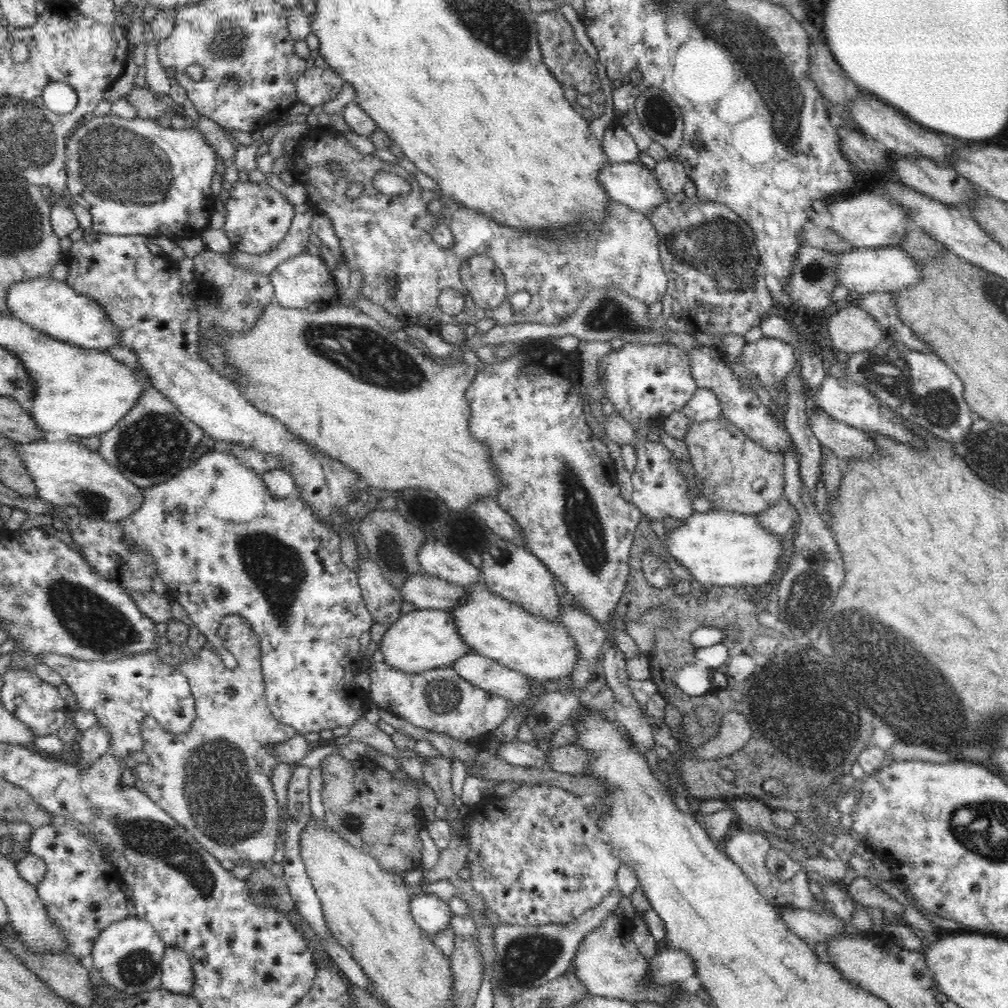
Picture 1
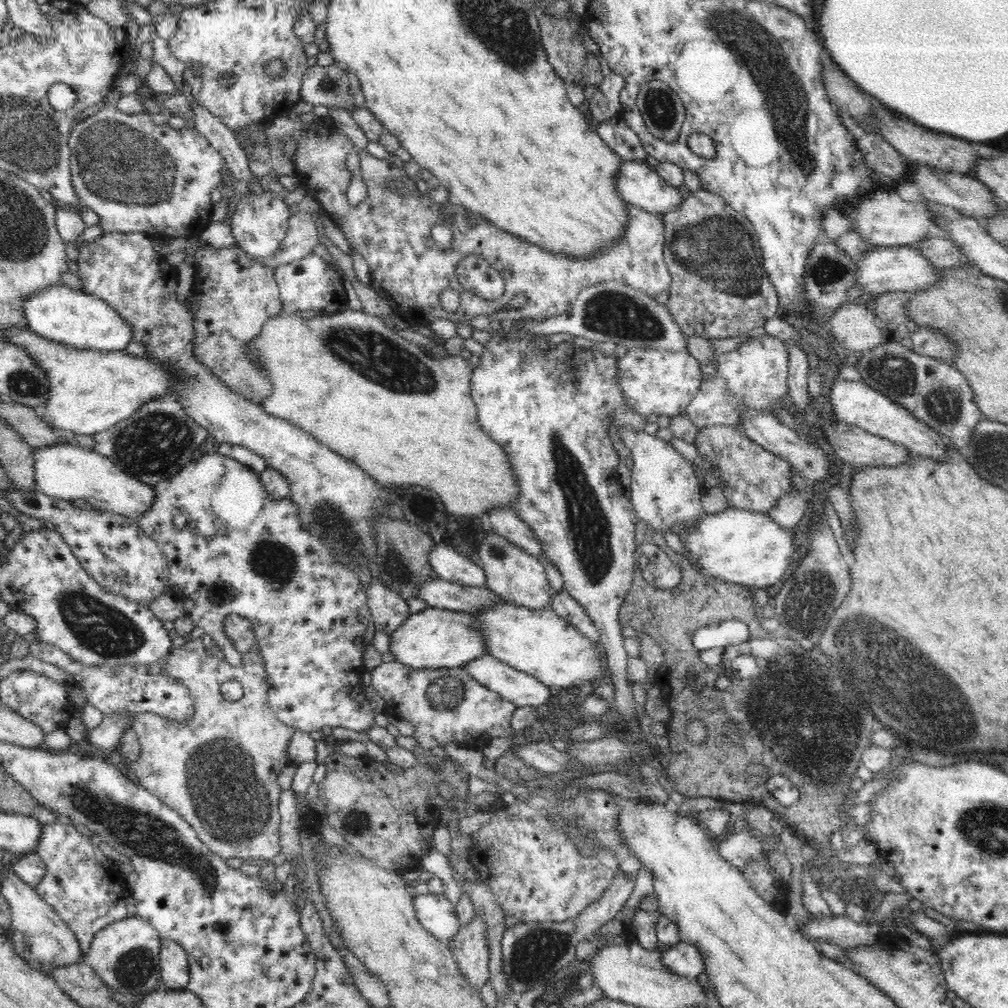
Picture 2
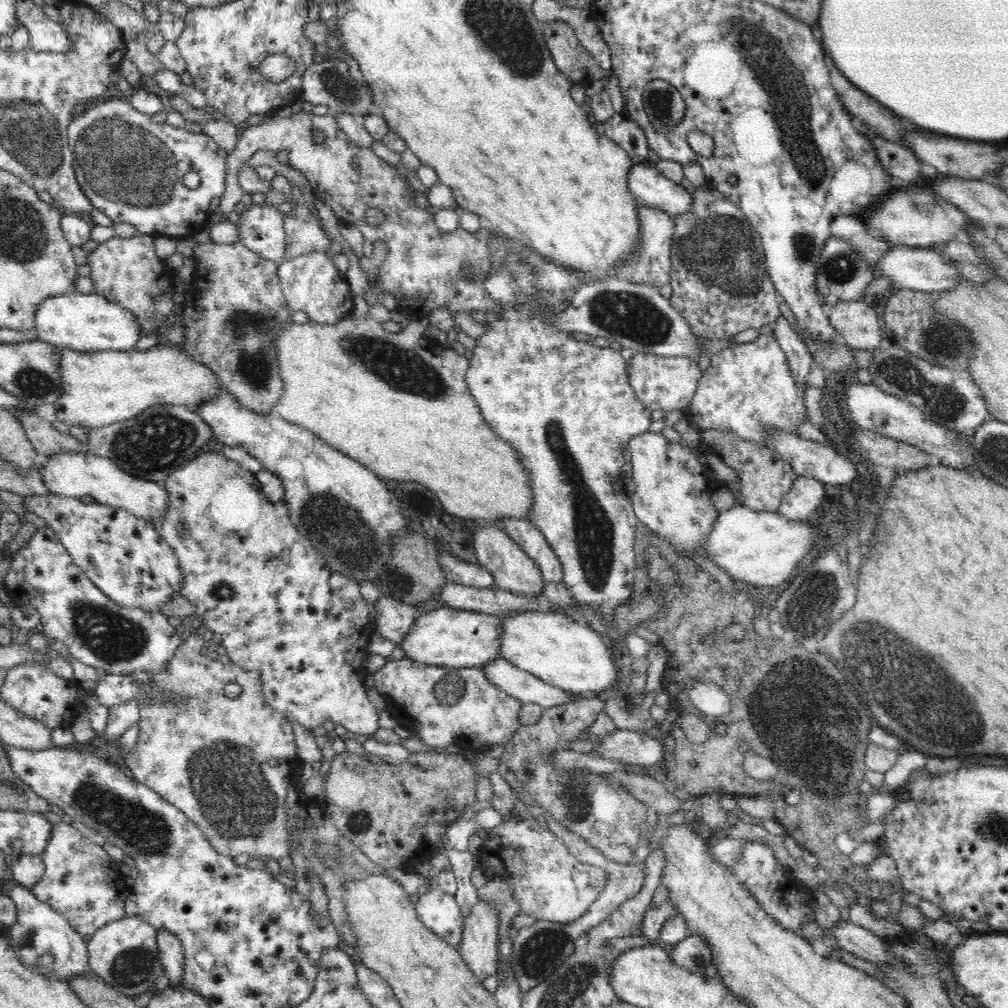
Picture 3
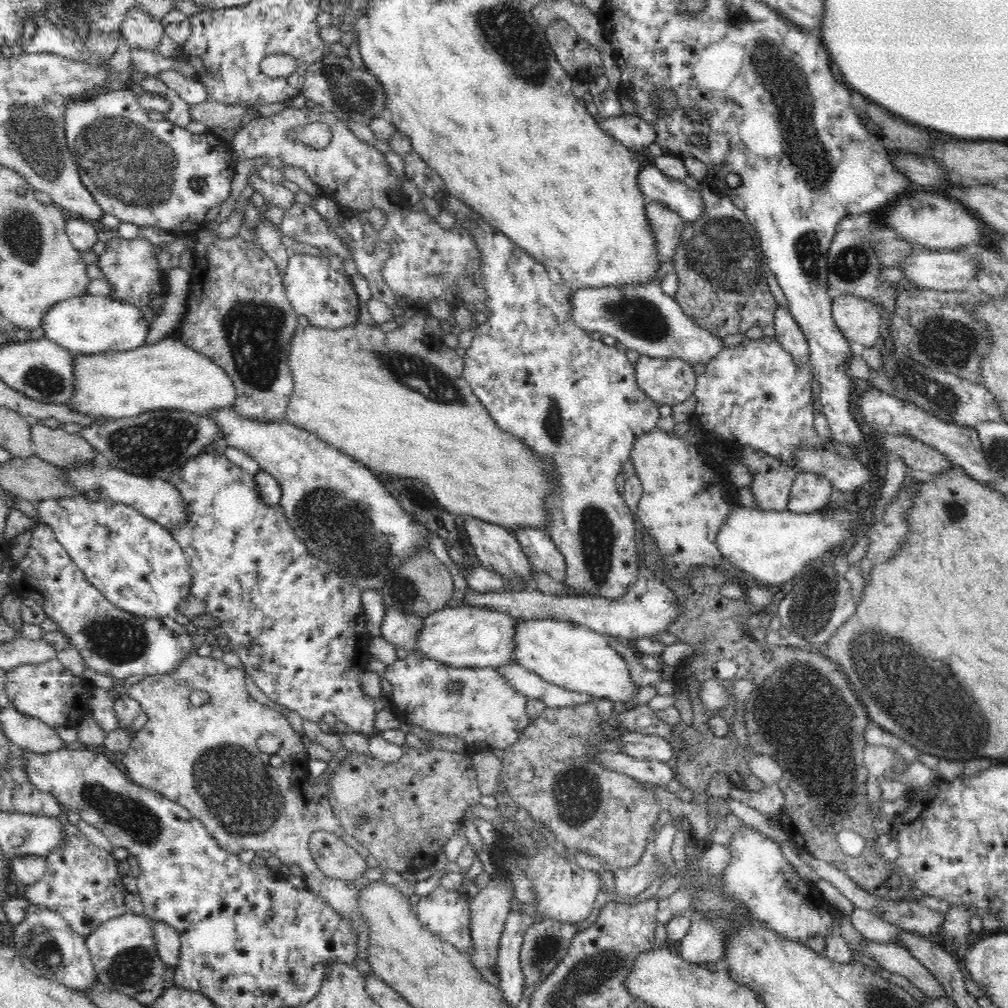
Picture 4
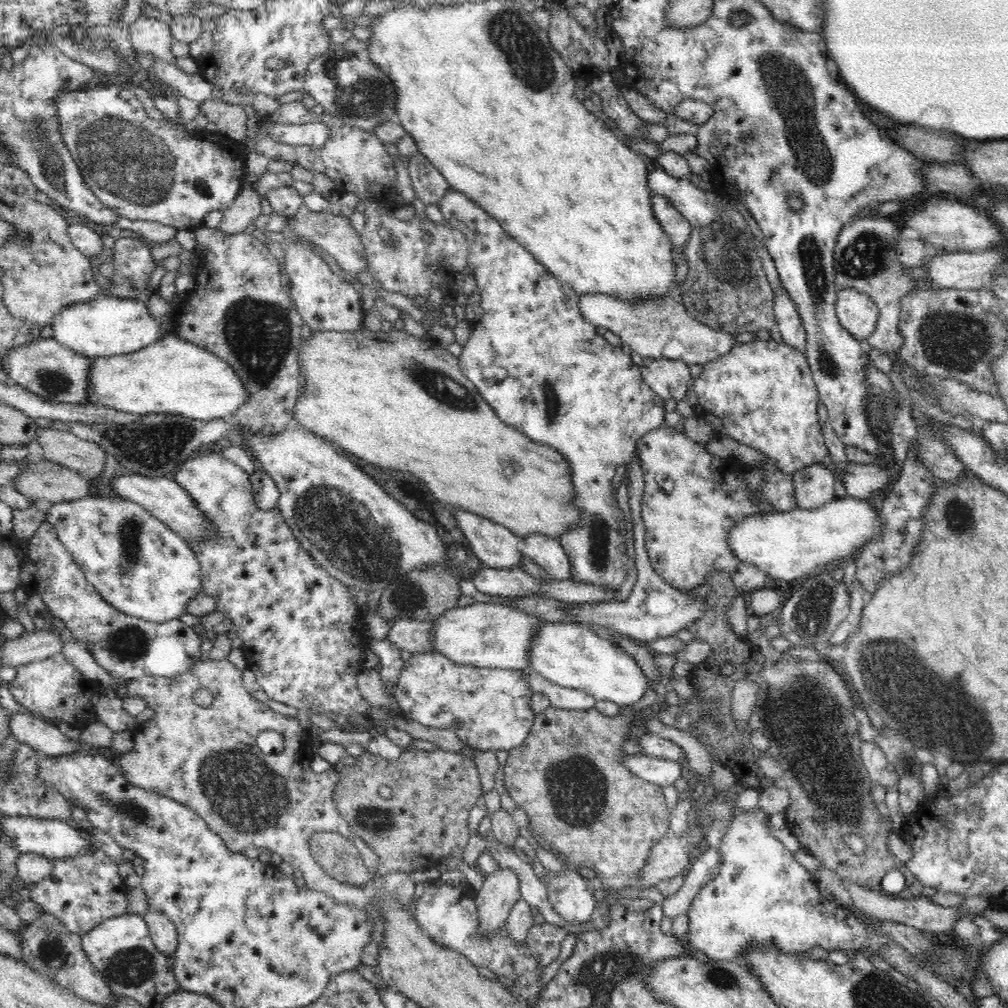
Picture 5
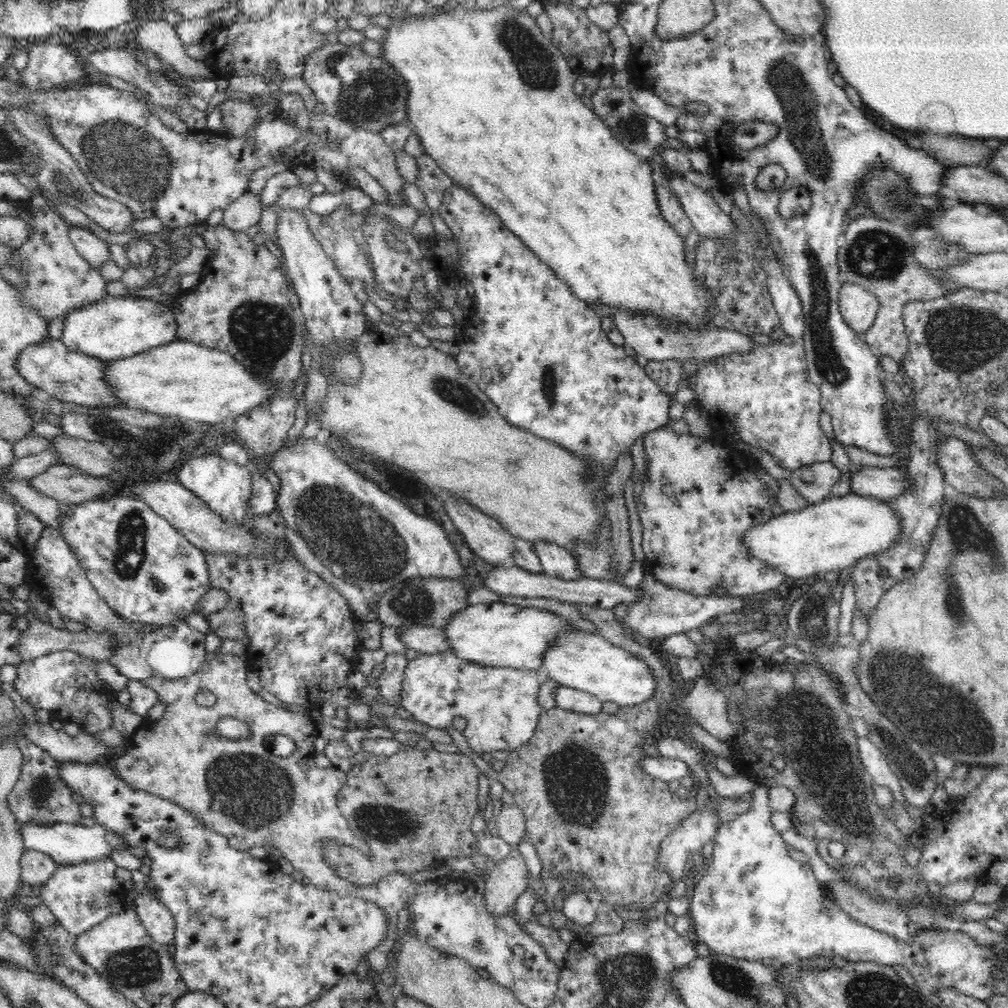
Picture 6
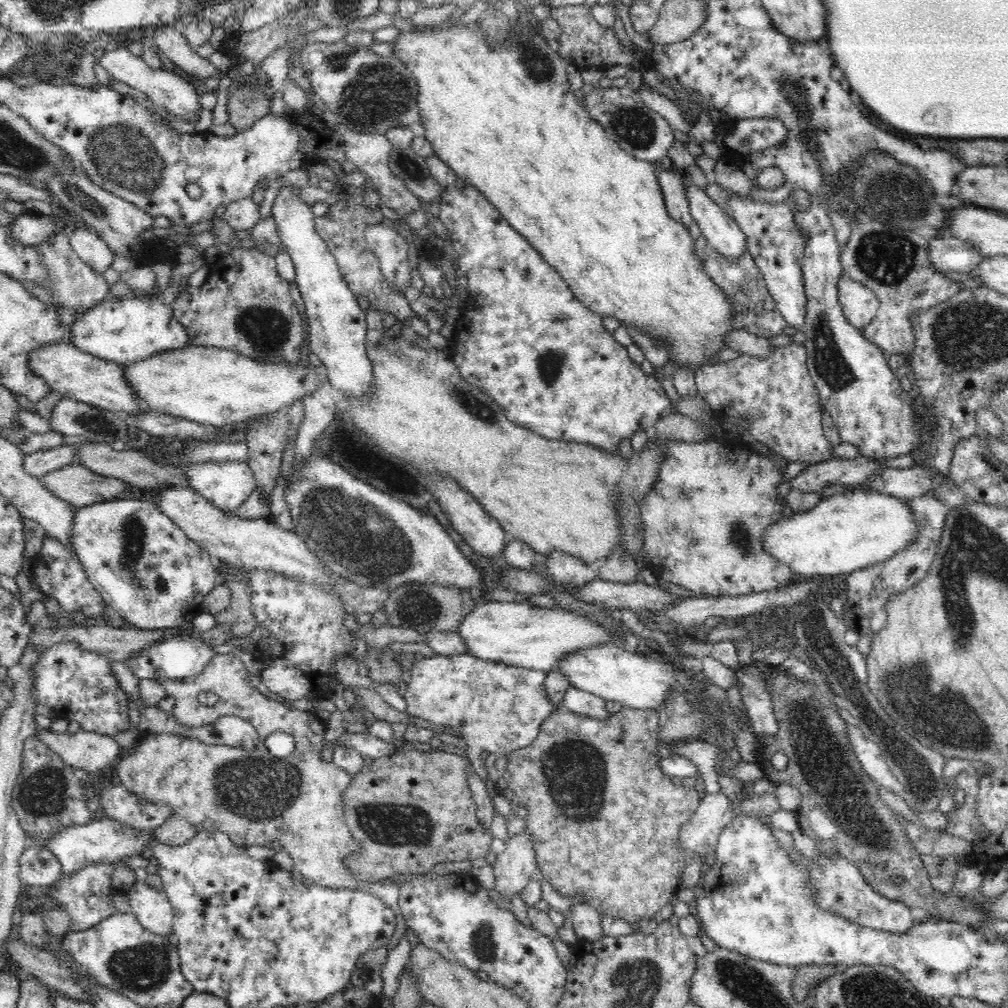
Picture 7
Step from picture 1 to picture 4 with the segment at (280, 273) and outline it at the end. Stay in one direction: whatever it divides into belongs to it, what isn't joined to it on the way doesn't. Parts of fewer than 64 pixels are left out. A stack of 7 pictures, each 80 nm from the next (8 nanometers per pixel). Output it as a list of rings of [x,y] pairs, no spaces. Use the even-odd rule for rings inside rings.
[[[290,252],[289,261],[283,272],[285,293],[298,315],[306,316],[317,328],[338,330],[354,324],[359,317],[358,295],[350,277],[330,269],[328,256],[312,258],[306,254]]]

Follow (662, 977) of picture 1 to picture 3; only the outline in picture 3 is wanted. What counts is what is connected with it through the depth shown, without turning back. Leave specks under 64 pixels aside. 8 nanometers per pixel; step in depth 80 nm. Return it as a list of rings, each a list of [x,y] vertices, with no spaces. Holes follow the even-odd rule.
[[[687,936],[669,948],[674,964],[688,972],[703,971],[711,964],[712,953],[708,943],[701,936]]]

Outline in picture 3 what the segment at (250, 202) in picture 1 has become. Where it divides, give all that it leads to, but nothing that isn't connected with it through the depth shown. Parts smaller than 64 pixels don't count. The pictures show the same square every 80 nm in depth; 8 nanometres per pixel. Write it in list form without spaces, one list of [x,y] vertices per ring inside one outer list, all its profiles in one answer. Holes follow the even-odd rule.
[[[265,201],[261,204],[251,203],[249,208],[245,208],[240,216],[234,216],[238,220],[239,240],[242,244],[255,252],[258,256],[263,256],[268,260],[282,264],[285,261],[285,250],[287,246],[286,226],[284,215]]]

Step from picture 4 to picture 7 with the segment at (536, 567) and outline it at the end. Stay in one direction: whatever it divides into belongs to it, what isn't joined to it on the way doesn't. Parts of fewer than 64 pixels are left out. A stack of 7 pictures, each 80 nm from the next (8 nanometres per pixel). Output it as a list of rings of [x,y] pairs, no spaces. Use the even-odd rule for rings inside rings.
[[[552,551],[552,554],[541,559],[546,563],[546,569],[551,572],[553,580],[564,585],[578,588],[598,577],[596,569],[588,567],[584,561],[562,551]]]

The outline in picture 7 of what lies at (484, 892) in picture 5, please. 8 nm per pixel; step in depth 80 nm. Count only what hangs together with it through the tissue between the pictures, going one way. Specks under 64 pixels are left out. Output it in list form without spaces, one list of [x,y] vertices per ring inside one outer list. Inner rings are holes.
[[[527,832],[506,841],[506,850],[493,864],[495,886],[492,899],[498,906],[508,905],[510,898],[526,888],[537,864],[537,854]]]

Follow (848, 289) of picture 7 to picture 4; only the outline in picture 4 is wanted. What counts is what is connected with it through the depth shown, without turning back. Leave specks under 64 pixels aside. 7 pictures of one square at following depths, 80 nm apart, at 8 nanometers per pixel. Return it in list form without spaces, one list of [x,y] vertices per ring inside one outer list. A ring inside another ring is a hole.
[[[836,294],[831,313],[836,326],[852,346],[858,348],[879,345],[882,318],[877,305],[856,294]]]

